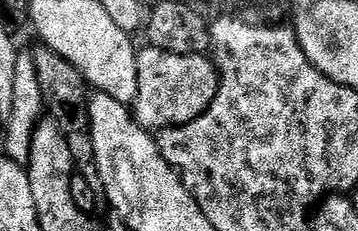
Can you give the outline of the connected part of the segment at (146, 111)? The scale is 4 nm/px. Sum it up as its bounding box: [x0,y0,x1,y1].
[131,46,210,130]

